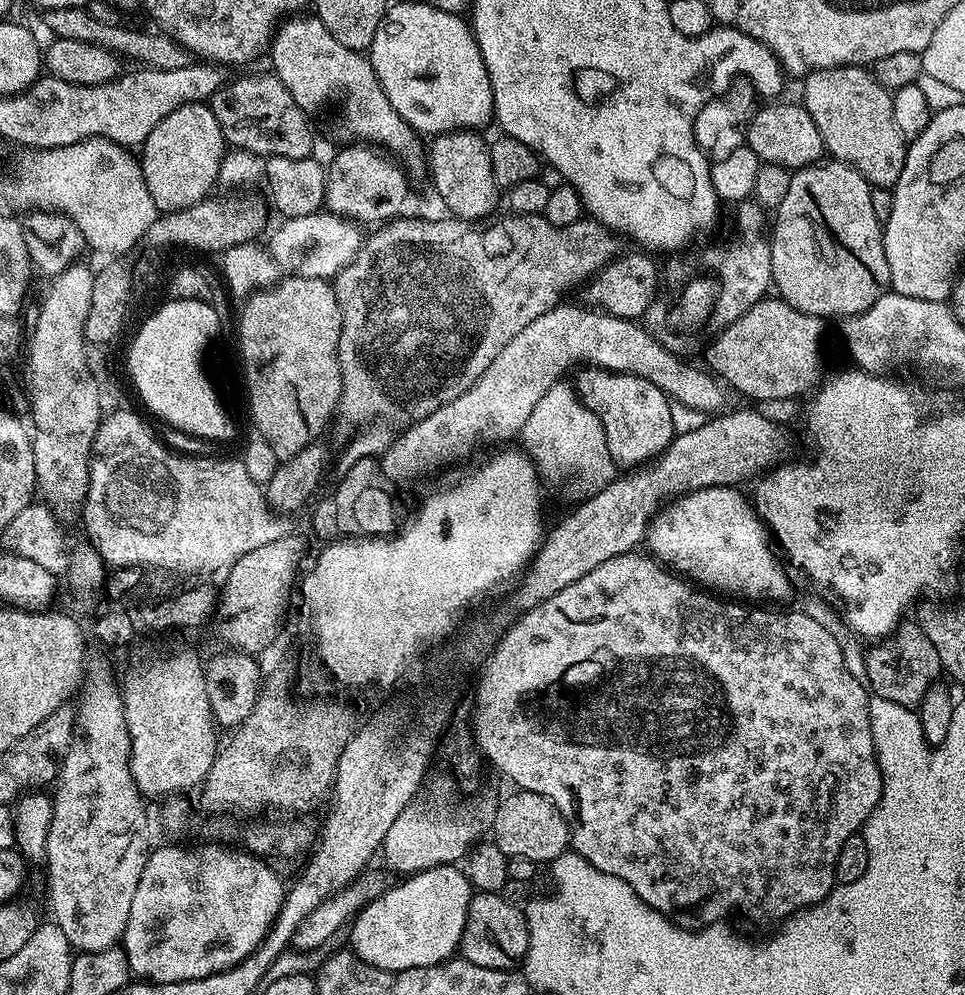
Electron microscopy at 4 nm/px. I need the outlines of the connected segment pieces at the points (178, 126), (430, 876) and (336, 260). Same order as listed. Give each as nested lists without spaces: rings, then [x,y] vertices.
[[[207,103],[178,106],[160,122],[145,138],[138,161],[144,176],[144,187],[154,202],[166,210],[189,208],[205,199],[217,186],[220,165],[226,153],[226,141],[222,126]]]
[[[434,866],[413,872],[364,905],[350,924],[350,948],[358,958],[390,974],[434,966],[457,955],[474,889],[463,867]]]
[[[321,210],[314,214],[290,216],[279,222],[281,224],[272,233],[267,233],[269,236],[266,247],[285,273],[332,278],[346,267],[360,250],[361,225],[347,216],[336,216],[333,212]]]

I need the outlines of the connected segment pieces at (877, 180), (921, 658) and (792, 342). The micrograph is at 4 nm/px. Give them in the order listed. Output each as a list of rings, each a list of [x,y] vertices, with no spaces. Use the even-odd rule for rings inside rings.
[[[847,64],[844,68],[823,68],[809,72],[803,77],[802,84],[804,84],[803,106],[810,114],[810,118],[814,118],[818,134],[822,134],[825,153],[831,159],[840,160],[858,170],[873,186],[886,189],[895,186],[902,174],[902,166],[906,162],[908,144],[894,122],[892,92],[880,84],[875,71],[855,64]]]
[[[901,623],[893,635],[873,643],[869,648],[872,649],[864,656],[864,672],[868,675],[867,687],[875,695],[890,698],[890,702],[898,702],[898,706],[915,709],[926,690],[939,677],[936,675],[941,675],[938,650],[934,650],[930,638],[926,638],[919,623]]]
[[[765,298],[719,329],[720,337],[708,348],[707,367],[729,389],[749,396],[749,401],[797,397],[798,392],[807,388],[815,389],[821,379],[820,343],[824,340],[824,324],[821,317],[792,308],[782,299]]]

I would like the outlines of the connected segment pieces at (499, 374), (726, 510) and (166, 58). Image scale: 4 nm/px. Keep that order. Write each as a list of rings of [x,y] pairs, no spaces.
[[[561,302],[546,313],[534,318],[514,334],[500,350],[487,359],[486,368],[480,376],[475,378],[464,388],[459,395],[448,400],[438,408],[421,415],[406,432],[402,433],[383,449],[380,460],[380,470],[390,482],[402,482],[427,470],[428,465],[446,462],[449,458],[462,456],[472,446],[476,445],[478,438],[488,436],[502,436],[508,429],[515,429],[529,416],[530,410],[537,404],[556,376],[554,374],[566,369],[569,364],[589,364],[605,368],[617,373],[630,373],[632,376],[646,378],[654,383],[665,395],[673,401],[678,400],[688,408],[704,414],[716,414],[725,409],[725,389],[705,369],[698,370],[684,362],[679,355],[672,353],[657,342],[656,337],[637,321],[618,318],[608,312],[601,312],[586,306],[576,306]]]
[[[714,484],[709,488],[696,488],[693,492],[683,493],[665,503],[646,525],[647,551],[665,568],[687,578],[701,589],[711,590],[728,598],[743,598],[748,602],[780,600],[788,592],[785,565],[774,548],[772,553],[772,548],[768,545],[769,529],[740,490],[736,486]]]
[[[63,8],[57,12],[44,12],[42,18],[44,18],[45,26],[53,32],[51,34],[53,37],[62,40],[74,38],[78,42],[100,45],[125,59],[127,57],[139,59],[139,63],[147,67],[166,70],[181,69],[182,66],[186,66],[192,60],[188,49],[165,33],[144,32],[122,26],[123,23],[120,22],[114,24],[99,22],[98,18],[92,18],[87,10]]]

